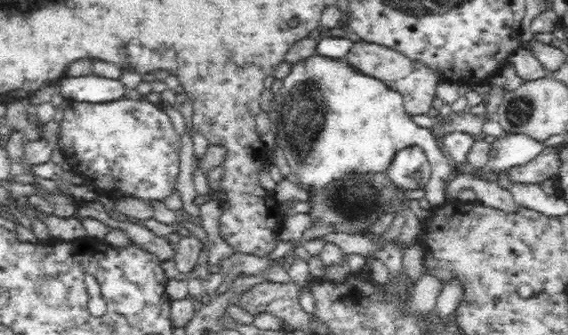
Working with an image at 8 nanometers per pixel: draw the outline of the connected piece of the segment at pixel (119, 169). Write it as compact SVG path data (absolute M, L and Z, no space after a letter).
M137 95L113 103L70 101L63 108L58 139L60 152L72 164L74 171L82 176L83 183L92 187L95 193L161 201L176 187L180 172L181 136L173 129L163 108Z

